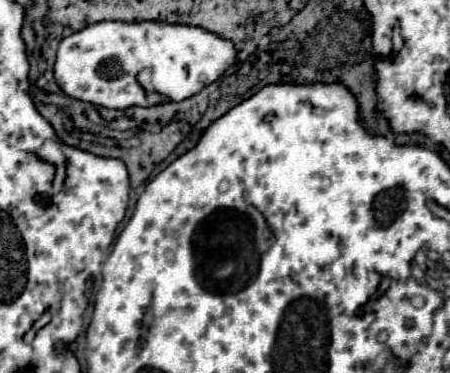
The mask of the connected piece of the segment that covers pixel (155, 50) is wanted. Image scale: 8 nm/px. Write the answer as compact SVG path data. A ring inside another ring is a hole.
M156 20L144 22L96 22L58 46L54 76L58 86L70 98L90 102L104 108L126 110L130 106L146 106L148 92L138 82L142 70L150 72L156 94L180 102L198 94L204 86L216 82L236 60L232 40L190 24L168 24Z

